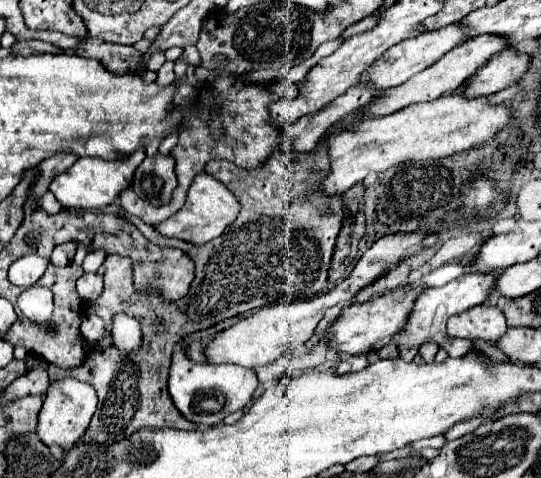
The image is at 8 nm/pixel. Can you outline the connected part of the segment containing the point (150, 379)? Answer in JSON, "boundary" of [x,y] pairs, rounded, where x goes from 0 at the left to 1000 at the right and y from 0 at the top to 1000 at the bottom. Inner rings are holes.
{"boundary":[[[647,238],[647,243],[640,243],[628,259],[621,259],[603,285],[599,285],[599,293],[591,293],[588,297],[588,305],[580,310],[580,314],[573,314],[573,318],[510,318],[510,322],[503,322],[499,331],[495,331],[495,339],[492,339],[492,347],[481,347],[481,351],[473,351],[473,356],[447,356],[447,351],[440,351],[440,347],[433,347],[433,343],[425,343],[425,339],[418,339],[418,335],[388,335],[384,343],[381,343],[381,360],[388,364],[388,368],[396,368],[399,377],[410,377],[440,414],[444,414],[444,427],[447,427],[447,439],[444,439],[444,448],[440,448],[440,456],[429,464],[429,473],[425,477],[418,477],[414,481],[414,490],[410,494],[403,494],[403,498],[396,498],[396,502],[388,502],[388,506],[381,506],[381,510],[373,510],[373,515],[359,515],[355,506],[336,506],[336,502],[322,502],[322,506],[333,506],[333,519],[344,527],[344,531],[351,531],[351,540],[359,544],[359,552],[362,552],[362,582],[355,586],[355,594],[351,594],[351,607],[348,607],[348,615],[344,619],[336,619],[333,628],[325,628],[325,632],[307,632],[299,619],[292,619],[292,615],[281,615],[281,611],[251,611],[251,603],[248,603],[248,565],[244,565],[244,544],[240,540],[229,540],[229,536],[218,536],[218,531],[207,531],[207,536],[196,536],[196,544],[192,544],[192,561],[196,561],[196,569],[192,569],[192,615],[170,636],[170,640],[163,640],[163,649],[170,653],[170,657],[177,657],[177,661],[185,661],[192,674],[196,674],[196,699],[192,699],[192,707],[185,711],[185,715],[177,715],[163,736],[159,736],[159,745],[155,745],[155,757],[144,766],[144,770],[137,770],[137,774],[118,774],[118,770],[100,770],[92,757],[85,757],[85,753],[78,753],[78,749],[67,749],[67,753],[59,753],[59,741],[48,749],[48,762],[52,762],[52,774],[59,774],[59,770],[67,770],[67,766],[85,766],[89,770],[89,787],[92,787],[92,799],[100,799],[100,795],[115,795],[115,791],[122,791],[122,787],[137,787],[137,791],[148,791],[148,795],[155,795],[155,799],[163,799],[163,803],[170,803],[174,812],[177,812],[177,820],[181,820],[181,858],[174,862],[174,870],[170,870],[170,883],[166,883],[166,891],[163,891],[163,900],[159,900],[159,908],[152,912],[152,921],[155,925],[177,925],[177,929],[185,929],[185,925],[222,925],[222,921],[233,921],[233,916],[240,916],[251,900],[262,900],[262,895],[281,895],[281,900],[288,900],[288,895],[333,895],[333,900],[355,900],[355,895],[366,895],[359,883],[351,883],[351,879],[344,879],[344,874],[336,874],[336,866],[329,866],[329,858],[325,858],[325,849],[318,845],[318,833],[314,833],[314,824],[311,824],[311,808],[307,808],[307,795],[311,795],[311,774],[314,774],[314,749],[318,749],[318,732],[322,732],[322,720],[325,715],[333,715],[344,699],[351,699],[351,695],[362,695],[362,690],[373,690],[373,686],[388,686],[388,682],[396,682],[396,678],[403,678],[403,674],[410,674],[410,669],[418,669],[418,665],[429,665],[429,661],[436,661],[436,657],[447,657],[447,653],[458,653],[458,649],[470,649],[470,644],[484,644],[484,640],[495,640],[495,636],[510,636],[510,632],[543,632],[547,623],[566,623],[566,619],[577,619],[577,615],[588,615],[588,611],[595,611],[599,603],[603,603],[603,590],[606,590],[606,561],[610,561],[610,544],[614,544],[614,531],[617,531],[617,515],[621,515],[621,498],[625,498],[625,490],[628,490],[628,481],[632,481],[632,460],[636,460],[636,406],[621,406],[617,410],[617,418],[621,418],[621,427],[617,431],[610,431],[614,435],[614,452],[595,452],[595,444],[591,444],[591,435],[595,435],[595,427],[599,427],[599,414],[595,410],[573,410],[573,406],[558,406],[558,414],[547,406],[551,397],[547,397],[547,381],[558,372],[558,351],[573,351],[573,360],[577,364],[569,364],[566,372],[569,372],[569,385],[573,389],[584,389],[584,381],[591,381],[591,372],[595,368],[606,368],[610,364],[610,331],[606,331],[606,314],[603,314],[603,289],[610,285],[610,280],[621,280],[621,276],[632,276],[640,264],[651,264],[654,255],[669,255],[669,247],[654,247],[654,238]],[[214,653],[251,653],[251,665],[259,669],[259,678],[262,678],[262,732],[255,736],[255,741],[248,741],[248,745],[222,745],[222,736],[207,724],[207,715],[203,715],[203,682],[207,682],[207,661],[214,657]]]}

